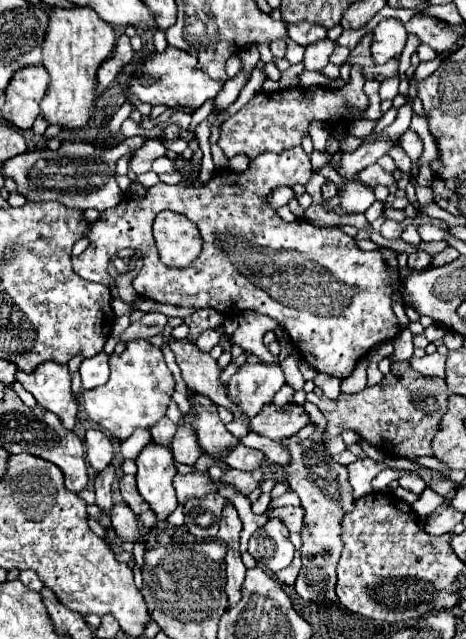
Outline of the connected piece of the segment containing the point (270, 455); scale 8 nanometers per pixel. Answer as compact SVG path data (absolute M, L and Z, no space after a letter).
M248 432L246 436L240 438L240 444L244 446L250 446L250 448L256 448L260 452L266 454L268 460L272 460L274 464L286 464L290 460L288 452L282 448L280 442L274 442L270 438L264 438L264 436L258 436L256 432Z

